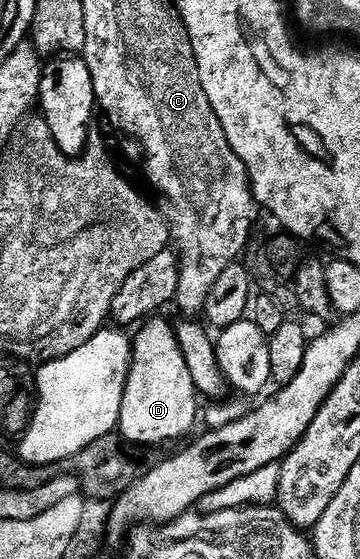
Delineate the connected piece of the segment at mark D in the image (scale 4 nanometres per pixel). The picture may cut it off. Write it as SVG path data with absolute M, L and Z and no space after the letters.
M156 316L145 321L136 332L136 338L134 334L131 339L132 366L128 369L122 396L118 433L136 448L160 448L156 446L163 442L187 439L196 422L198 395L194 380L190 380L190 368L186 368L173 323L168 323L164 316Z

